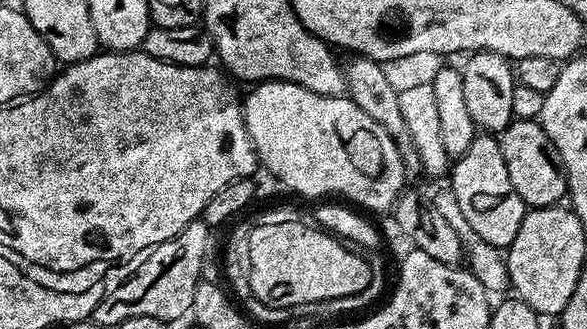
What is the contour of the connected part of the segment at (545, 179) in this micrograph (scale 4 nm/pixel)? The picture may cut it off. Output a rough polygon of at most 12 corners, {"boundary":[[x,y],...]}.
{"boundary":[[537,121],[499,134],[519,199],[542,209],[567,197],[565,167]]}

